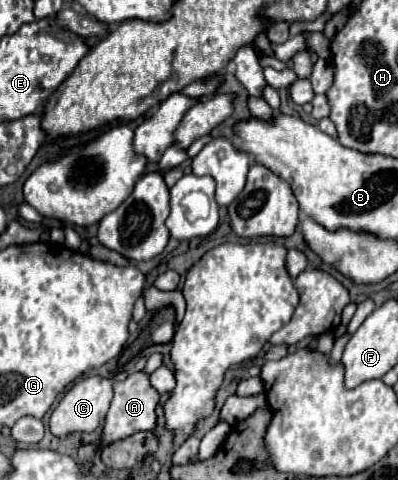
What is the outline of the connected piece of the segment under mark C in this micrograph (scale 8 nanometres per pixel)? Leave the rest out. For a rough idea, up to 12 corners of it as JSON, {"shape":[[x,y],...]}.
{"shape":[[80,378],[50,416],[58,438],[98,430],[110,408],[110,378]]}

